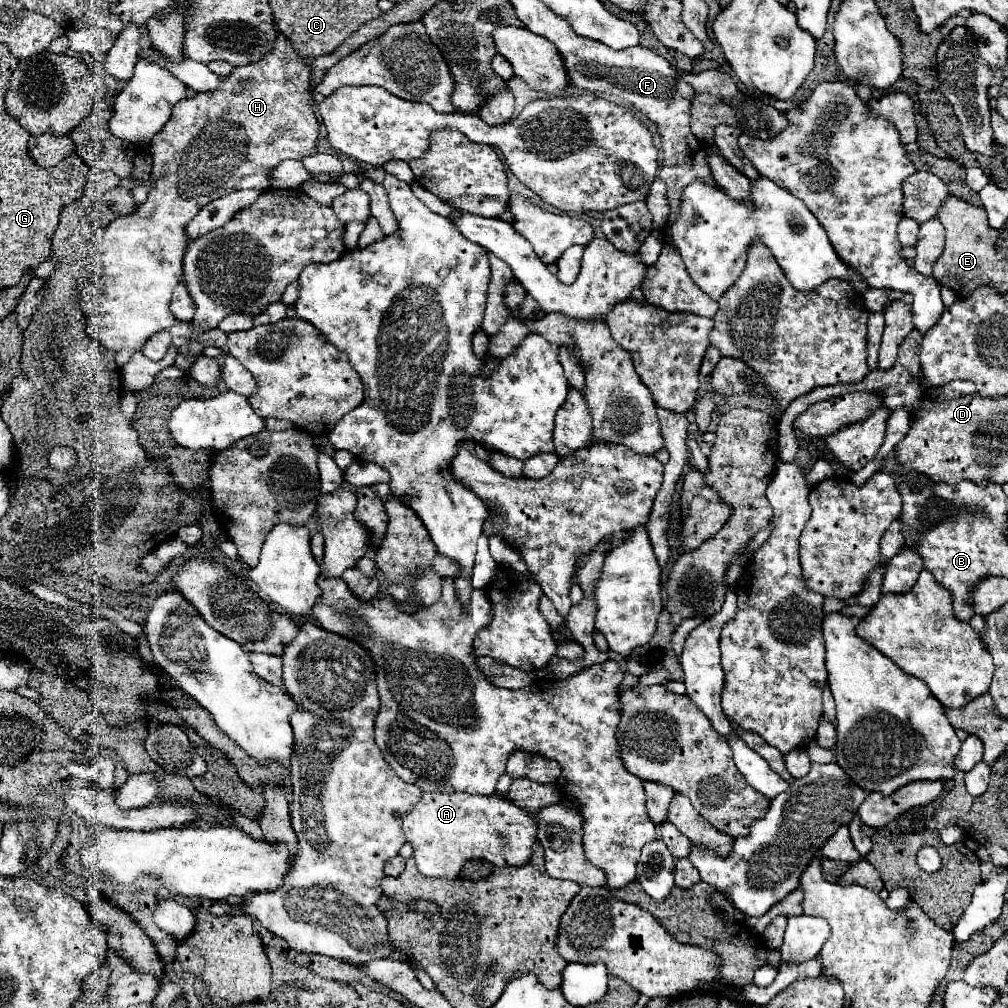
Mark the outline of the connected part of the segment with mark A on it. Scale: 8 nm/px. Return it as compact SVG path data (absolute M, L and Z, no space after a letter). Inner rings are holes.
M424 793L416 807L404 817L406 841L414 847L414 859L420 873L428 877L458 877L460 867L470 859L484 859L496 867L522 867L530 861L538 833L538 819L534 813L522 811L512 801L490 795L468 795L468 793Z

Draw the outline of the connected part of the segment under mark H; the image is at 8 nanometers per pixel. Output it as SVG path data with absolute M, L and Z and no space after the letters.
M278 35L274 47L270 53L266 53L262 57L262 61L258 63L250 63L250 65L242 65L242 67L234 67L234 71L218 85L218 89L214 91L204 91L204 93L196 93L194 97L186 97L182 101L178 101L174 105L174 111L172 111L172 117L170 121L166 123L166 127L162 129L162 133L158 133L152 141L150 141L150 153L152 153L152 173L154 173L154 187L152 191L148 193L148 199L136 209L136 213L132 213L130 217L118 217L114 223L110 223L106 229L102 229L102 233L98 233L98 237L90 239L90 245L92 245L92 259L96 261L96 265L100 265L100 269L82 269L80 277L76 277L76 287L82 287L78 297L76 297L76 303L78 303L78 309L82 311L84 315L84 331L90 339L96 339L100 341L106 349L112 349L112 351L120 351L124 347L128 349L134 349L134 351L140 351L144 341L158 333L158 331L164 331L164 329L170 329L174 323L176 323L176 317L174 313L170 311L168 303L170 303L170 297L172 297L172 291L174 287L182 281L182 259L184 259L184 253L186 253L186 247L188 247L188 237L186 237L186 225L188 221L202 209L206 207L210 201L226 195L226 193L232 193L232 191L240 191L240 189L268 189L270 187L270 171L274 165L278 165L280 161L284 159L304 159L306 155L312 155L316 153L316 135L318 135L318 119L312 111L312 95L310 95L310 59L304 59L300 57L292 43L284 37L284 35Z

